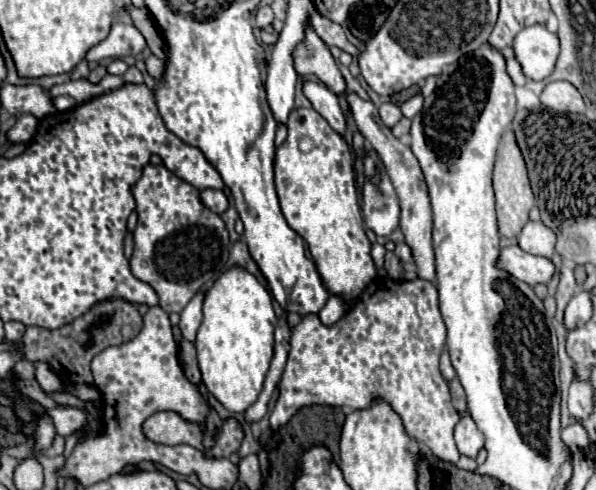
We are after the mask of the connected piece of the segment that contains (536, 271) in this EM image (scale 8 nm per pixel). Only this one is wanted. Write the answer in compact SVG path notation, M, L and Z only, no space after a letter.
M520 246L502 248L500 258L498 258L498 266L530 286L546 284L556 272L556 266L550 258L528 254Z

